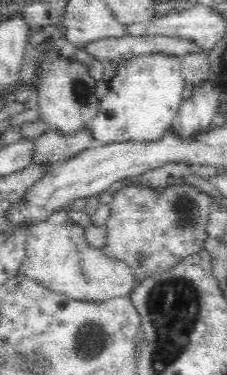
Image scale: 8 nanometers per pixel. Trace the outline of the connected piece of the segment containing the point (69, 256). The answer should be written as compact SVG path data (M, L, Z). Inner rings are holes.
M69 209L51 214L46 222L28 232L26 254L21 273L39 282L48 290L82 302L103 302L130 294L135 287L132 273L123 262L106 256L91 247L85 239L85 228L68 217Z

